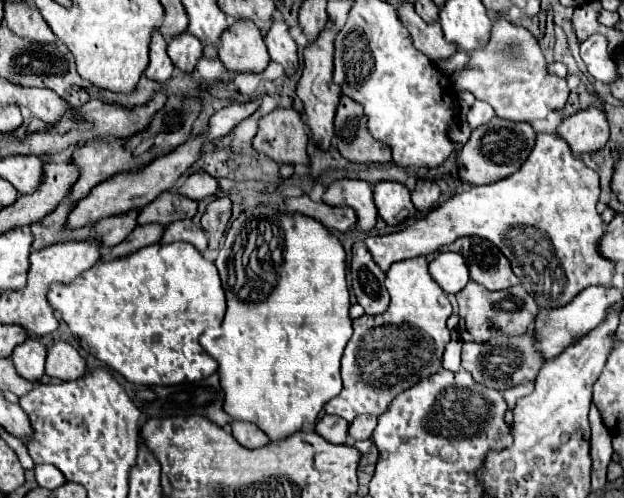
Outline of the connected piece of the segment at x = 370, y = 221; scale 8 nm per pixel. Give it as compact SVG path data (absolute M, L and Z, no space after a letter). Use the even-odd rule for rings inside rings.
M341 179L329 185L323 193L323 201L333 207L351 207L357 213L357 229L373 231L377 223L377 209L373 203L373 189L365 181Z

